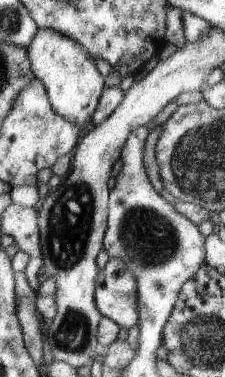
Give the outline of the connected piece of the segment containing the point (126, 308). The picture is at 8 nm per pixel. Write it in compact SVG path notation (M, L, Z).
M109 258L96 277L95 303L98 312L120 328L134 328L139 321L136 278L120 258Z

